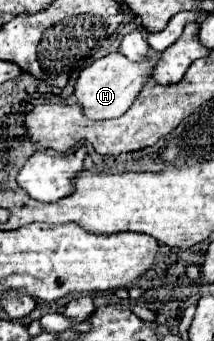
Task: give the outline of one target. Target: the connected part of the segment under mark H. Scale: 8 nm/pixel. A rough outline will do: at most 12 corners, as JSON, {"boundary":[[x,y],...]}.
{"boundary":[[122,53],[80,71],[74,97],[88,119],[130,109],[154,65]]}

